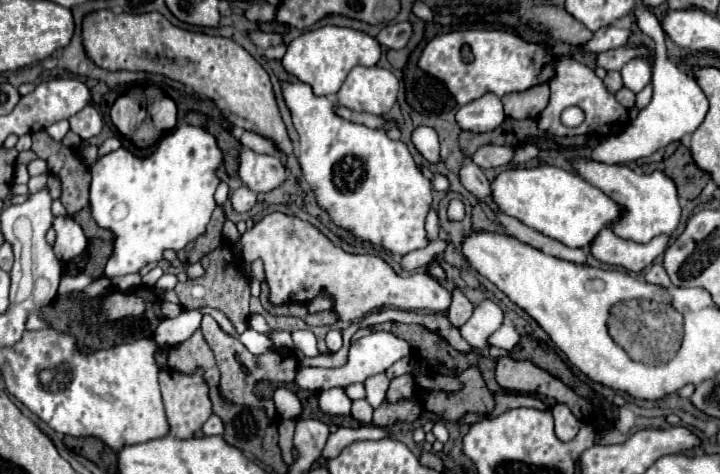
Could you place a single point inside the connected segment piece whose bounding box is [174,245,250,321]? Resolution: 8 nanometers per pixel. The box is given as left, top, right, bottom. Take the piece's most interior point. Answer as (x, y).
(223, 287)

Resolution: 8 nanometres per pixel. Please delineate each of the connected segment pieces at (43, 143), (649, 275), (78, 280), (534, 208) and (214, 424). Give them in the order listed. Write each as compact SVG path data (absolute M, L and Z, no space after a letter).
M46 131L32 133L32 151L48 163L48 171L62 181L62 205L72 217L88 205L90 171L80 161L78 153L60 141L54 141Z
M654 263L654 265L646 271L644 279L646 279L648 283L660 285L660 287L670 287L670 279L668 279L668 275L666 275L666 271L664 271L664 267L662 267L660 263Z
M68 271L62 273L62 279L60 279L60 287L58 287L58 293L60 295L66 295L66 293L74 293L74 291L82 291L88 283L92 283L94 277L88 277L88 275L70 275Z
M540 163L536 167L512 167L496 175L490 183L492 199L498 209L524 225L560 239L568 247L588 247L596 233L620 217L620 207L600 189L586 183L572 171Z
M212 415L212 417L204 423L204 427L202 427L202 433L204 433L204 435L222 435L222 431L224 431L224 425L222 425L222 421L220 421L216 415Z

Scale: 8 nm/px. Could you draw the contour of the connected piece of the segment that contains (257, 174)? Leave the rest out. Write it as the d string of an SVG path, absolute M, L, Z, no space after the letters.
M242 149L238 175L242 183L256 193L272 191L288 177L286 167L278 157L254 153L252 149Z

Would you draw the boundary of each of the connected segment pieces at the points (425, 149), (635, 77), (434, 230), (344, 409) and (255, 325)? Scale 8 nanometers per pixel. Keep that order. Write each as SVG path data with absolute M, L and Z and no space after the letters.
M426 125L414 127L414 131L412 131L412 143L414 143L414 147L416 147L430 163L436 163L436 161L440 159L440 155L438 155L438 149L440 149L440 145L438 145L438 135L436 135L436 131L434 131L432 127L426 127Z
M632 59L632 63L626 63L622 67L622 81L624 87L632 89L634 93L640 93L652 79L652 69L644 59Z
M430 209L430 213L428 213L426 233L428 233L428 241L436 241L438 239L438 215L436 215L434 209Z
M334 387L334 389L320 393L320 407L322 407L324 413L350 415L350 403L352 401L348 399L344 389L340 389L340 387Z
M252 313L250 317L248 317L248 325L252 327L252 329L256 329L256 331L260 331L262 335L272 335L274 333L274 329L266 323L266 319L262 317L262 315L258 315L258 313Z

